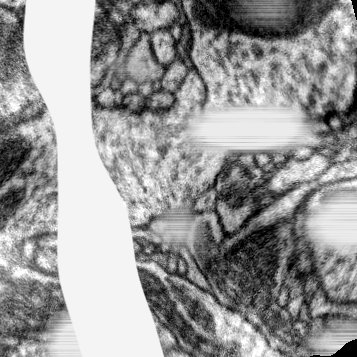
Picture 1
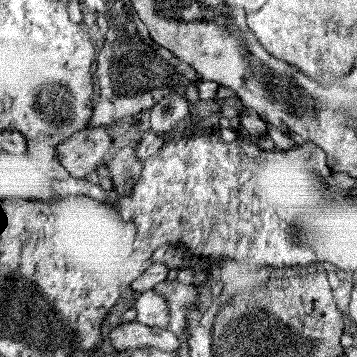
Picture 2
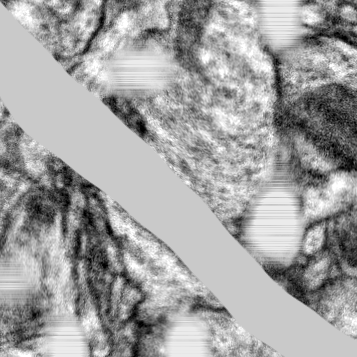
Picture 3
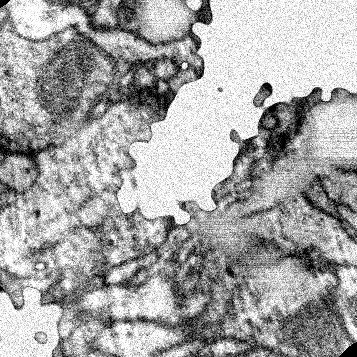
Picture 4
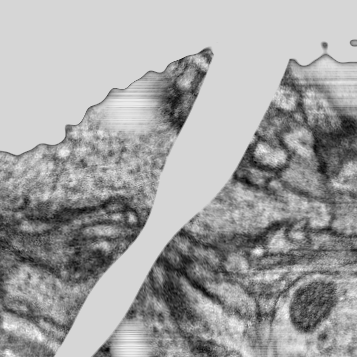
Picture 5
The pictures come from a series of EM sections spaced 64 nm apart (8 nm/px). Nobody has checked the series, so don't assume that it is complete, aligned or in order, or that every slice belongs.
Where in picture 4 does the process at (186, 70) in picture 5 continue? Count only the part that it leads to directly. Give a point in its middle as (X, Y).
(142, 79)

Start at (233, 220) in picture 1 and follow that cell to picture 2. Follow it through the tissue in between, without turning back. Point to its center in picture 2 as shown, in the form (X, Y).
(126, 173)

